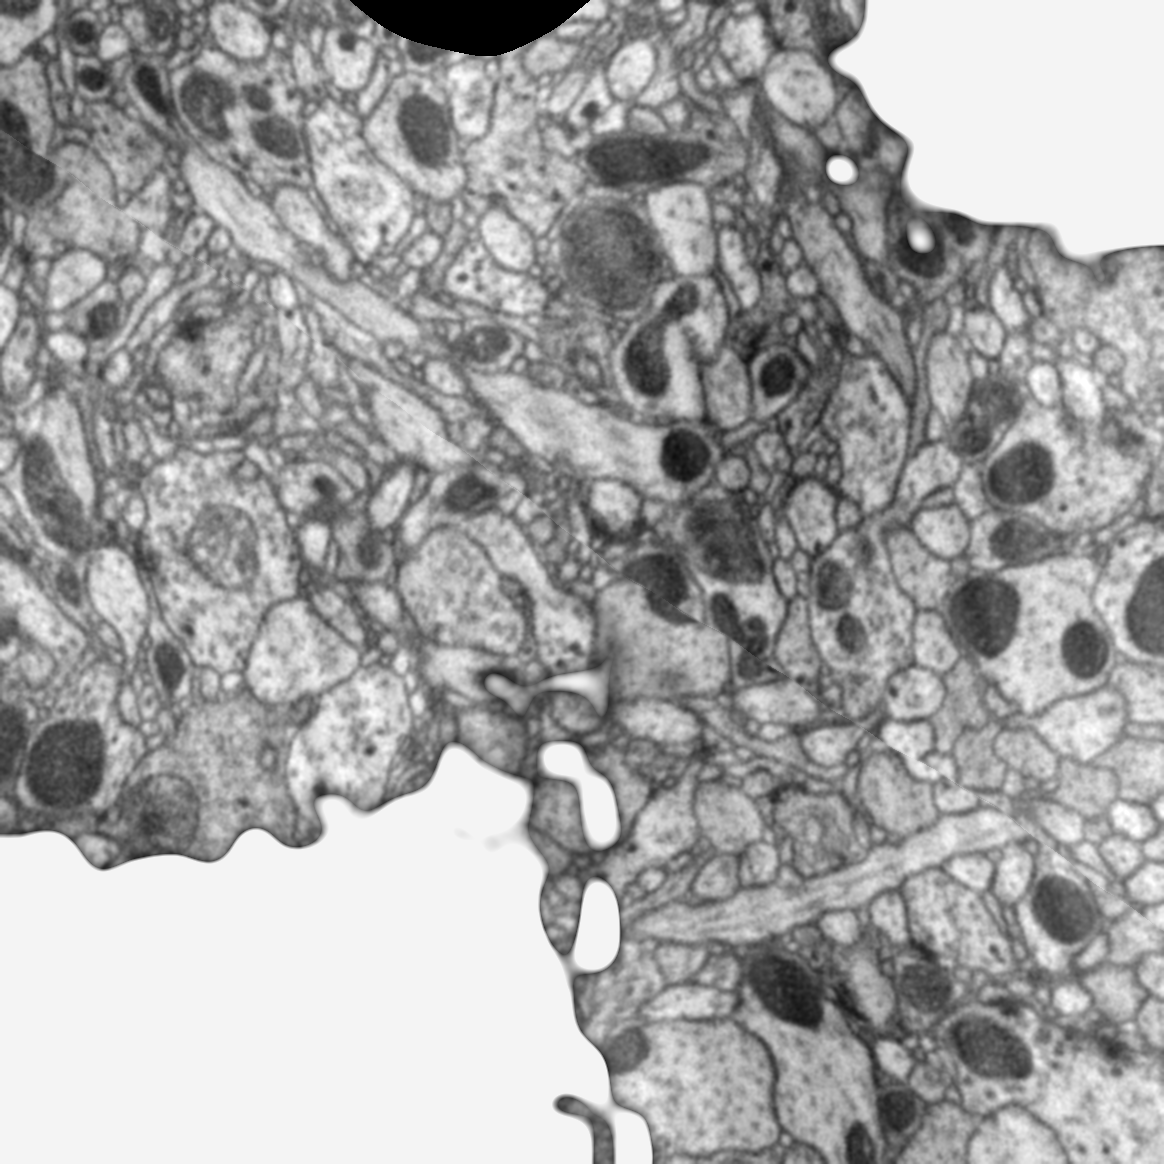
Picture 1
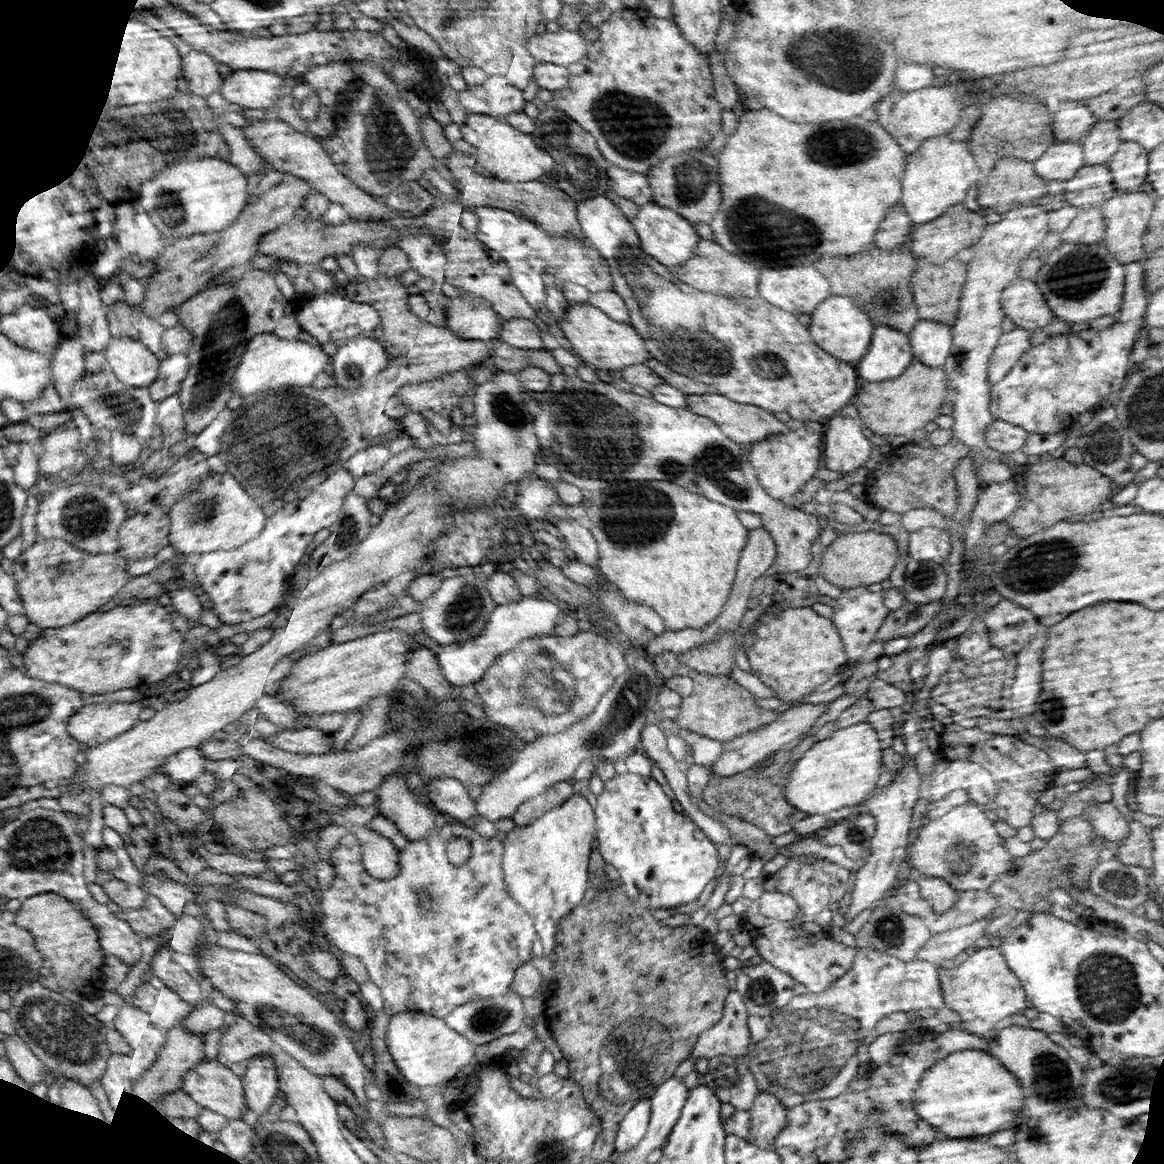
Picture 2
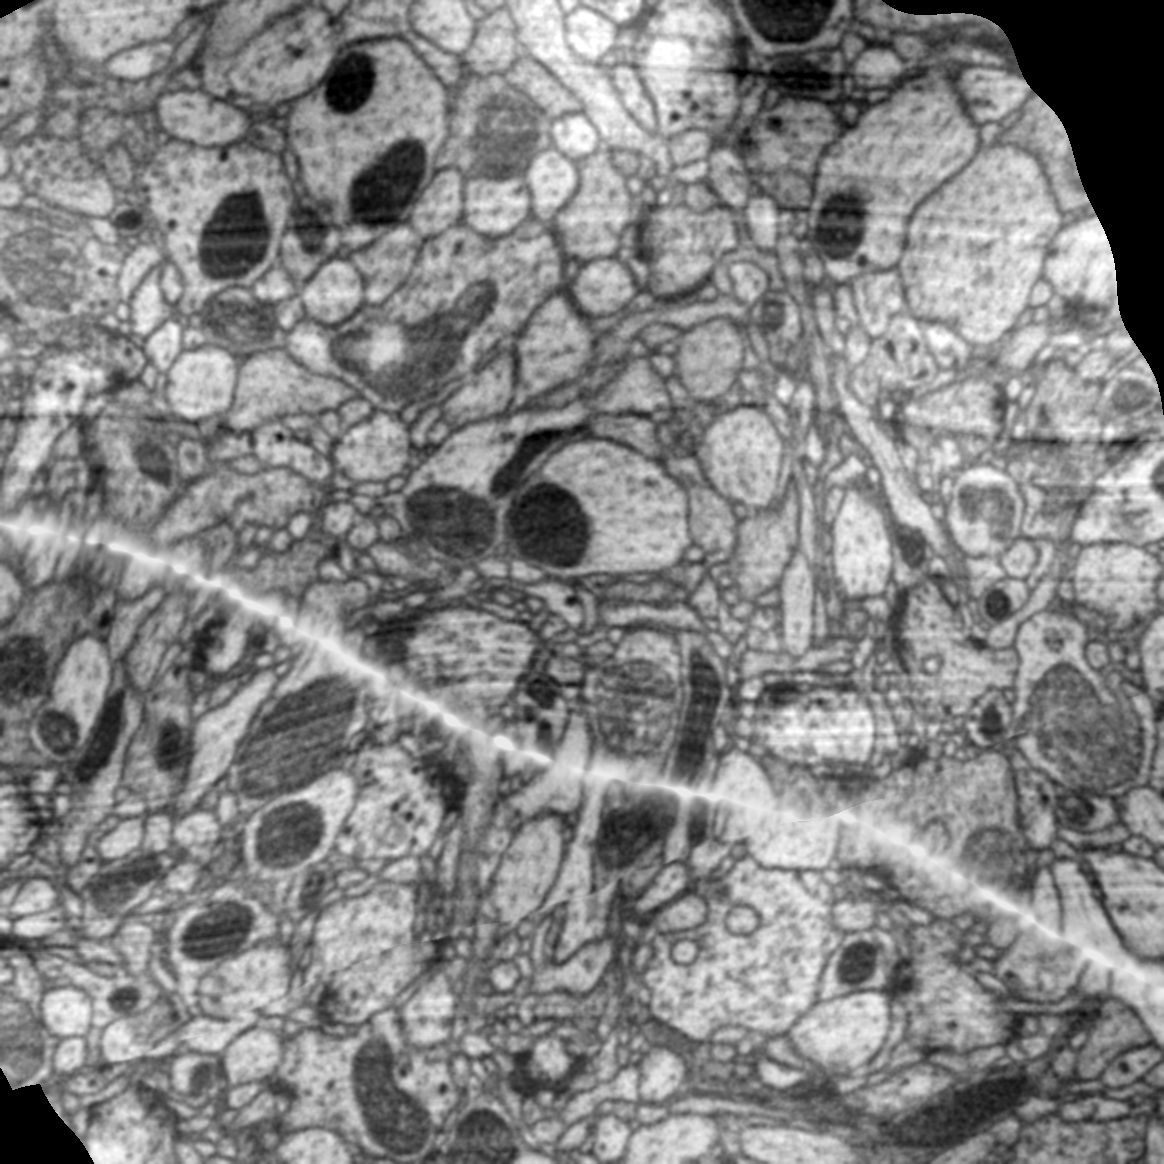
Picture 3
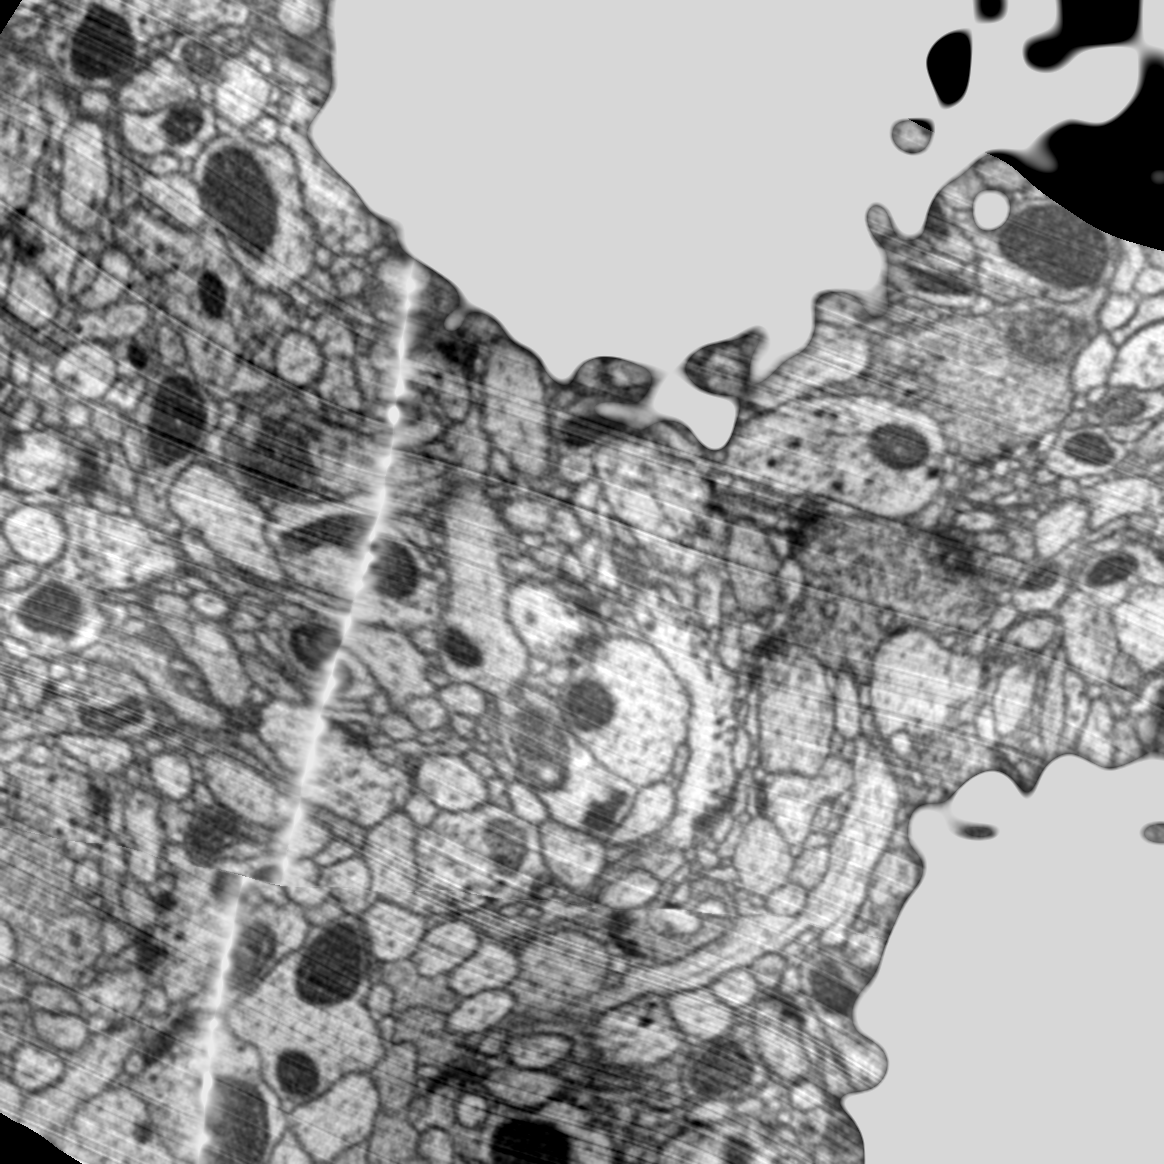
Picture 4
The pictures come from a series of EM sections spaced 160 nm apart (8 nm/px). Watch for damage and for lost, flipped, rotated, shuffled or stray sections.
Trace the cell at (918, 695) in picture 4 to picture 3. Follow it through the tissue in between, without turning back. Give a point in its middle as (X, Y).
(862, 554)

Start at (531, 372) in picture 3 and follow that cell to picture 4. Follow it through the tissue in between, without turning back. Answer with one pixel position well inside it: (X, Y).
(654, 808)

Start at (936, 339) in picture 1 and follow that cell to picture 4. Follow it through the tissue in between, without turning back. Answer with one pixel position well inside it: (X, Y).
(234, 784)

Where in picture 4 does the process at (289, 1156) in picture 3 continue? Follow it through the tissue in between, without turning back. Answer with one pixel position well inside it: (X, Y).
(300, 12)

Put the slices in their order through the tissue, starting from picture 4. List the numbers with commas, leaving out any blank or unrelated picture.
4, 1, 2, 3

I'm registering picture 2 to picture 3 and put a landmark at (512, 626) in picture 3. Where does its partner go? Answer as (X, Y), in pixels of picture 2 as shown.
(509, 538)

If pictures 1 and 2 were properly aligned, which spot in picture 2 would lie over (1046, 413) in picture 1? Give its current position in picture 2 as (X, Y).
(588, 81)

